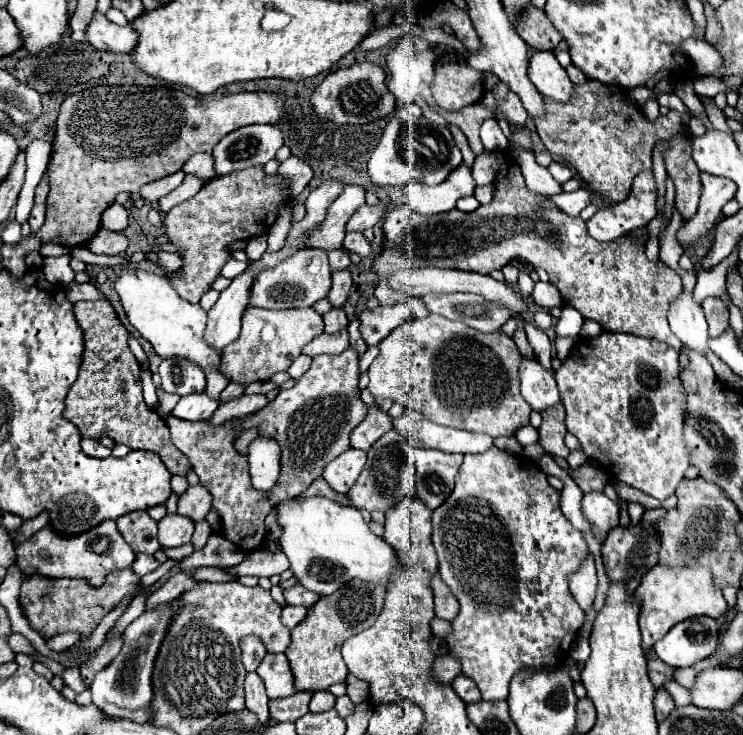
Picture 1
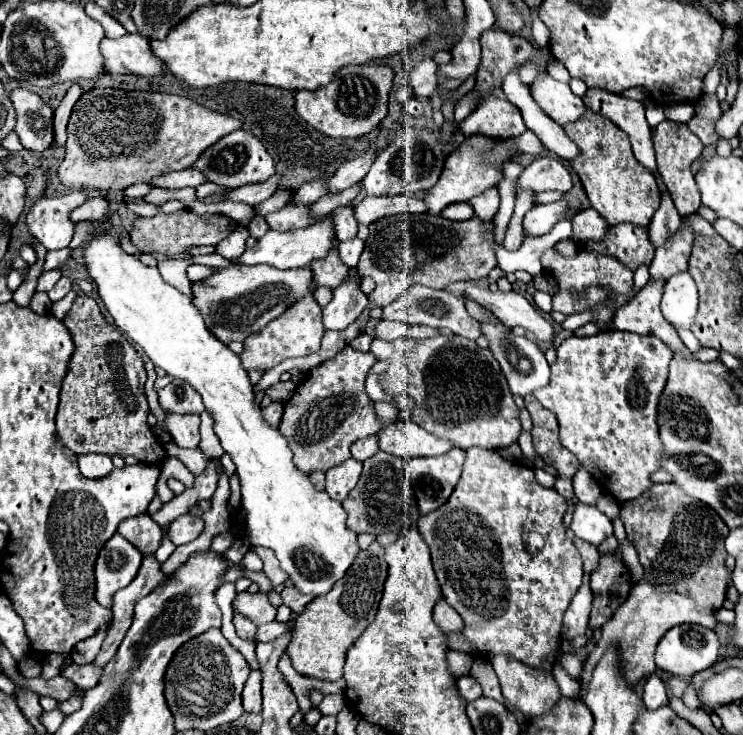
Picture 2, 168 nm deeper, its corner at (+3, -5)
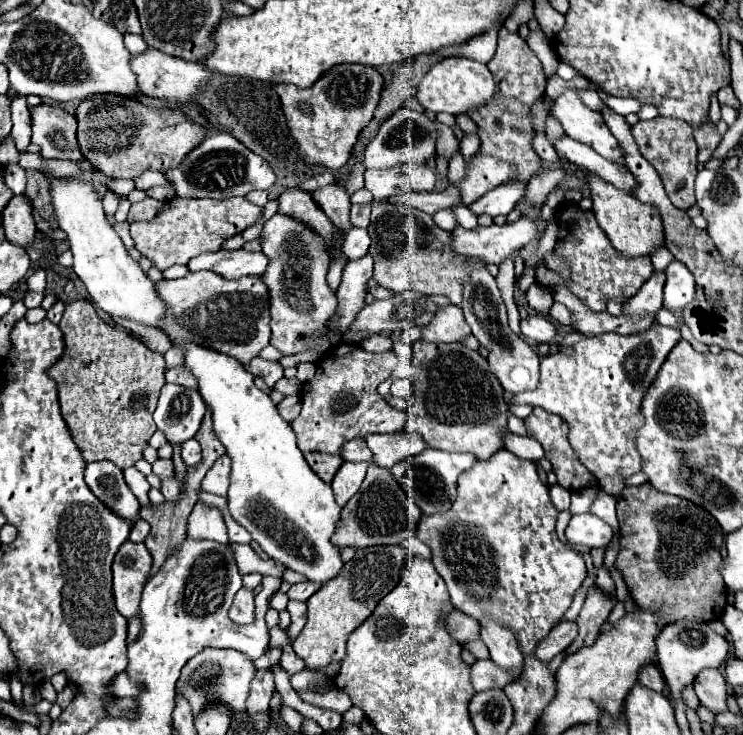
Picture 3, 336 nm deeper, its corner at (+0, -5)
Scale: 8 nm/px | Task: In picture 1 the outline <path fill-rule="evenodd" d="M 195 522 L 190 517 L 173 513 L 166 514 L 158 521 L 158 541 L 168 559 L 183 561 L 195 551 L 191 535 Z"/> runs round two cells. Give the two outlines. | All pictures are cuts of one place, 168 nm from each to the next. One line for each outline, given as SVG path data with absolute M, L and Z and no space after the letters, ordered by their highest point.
M173 513L158 521L158 541L161 548L174 548L190 543L195 522L190 517Z
M187 543L184 545L179 545L179 547L174 548L164 548L164 553L167 555L168 559L173 559L177 562L183 561L186 557L192 555L195 549L193 548L193 543Z

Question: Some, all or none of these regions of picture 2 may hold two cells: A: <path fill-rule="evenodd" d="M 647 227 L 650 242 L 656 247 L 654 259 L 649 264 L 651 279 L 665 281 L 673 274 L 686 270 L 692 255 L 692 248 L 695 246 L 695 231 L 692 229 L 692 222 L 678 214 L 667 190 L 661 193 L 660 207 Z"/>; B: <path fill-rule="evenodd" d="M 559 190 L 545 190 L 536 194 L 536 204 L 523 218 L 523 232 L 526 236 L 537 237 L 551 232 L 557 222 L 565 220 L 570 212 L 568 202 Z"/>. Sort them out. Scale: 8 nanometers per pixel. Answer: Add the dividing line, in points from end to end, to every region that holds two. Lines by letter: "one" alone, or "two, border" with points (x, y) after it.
A: two, border (683, 218), (677, 230), (656, 247)
B: two, border (562, 199), (548, 202), (534, 205)

